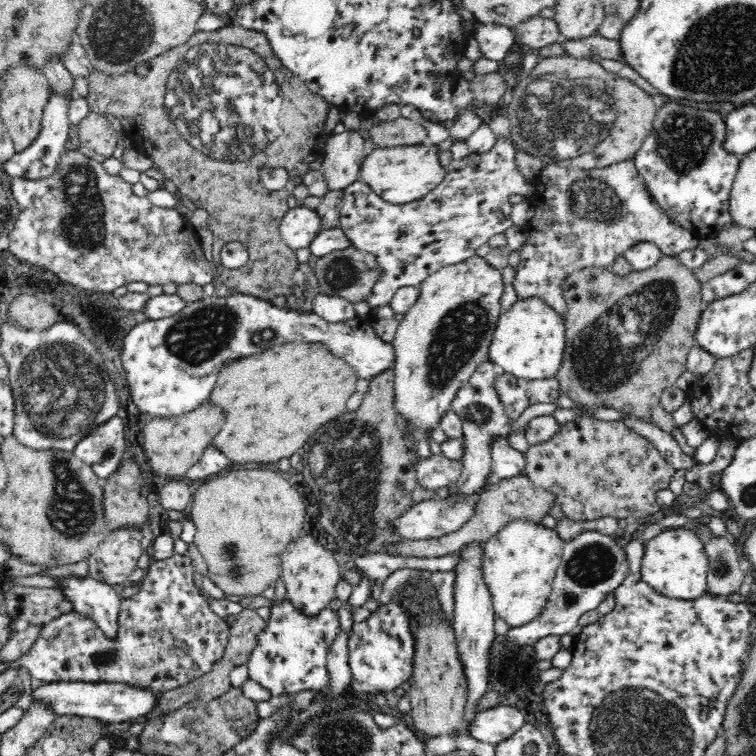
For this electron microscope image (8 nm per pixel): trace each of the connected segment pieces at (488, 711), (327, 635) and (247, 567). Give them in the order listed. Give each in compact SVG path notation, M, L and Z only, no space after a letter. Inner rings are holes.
M499 702L493 707L479 710L467 724L466 732L478 742L495 745L512 736L524 723L521 710Z
M290 599L273 600L265 625L256 635L256 642L249 654L247 664L249 679L268 689L272 696L300 690L326 691L332 677L328 673L327 654L340 634L340 613L331 607L318 614L307 615L298 610Z
M236 470L226 478L196 484L190 520L196 526L192 544L204 558L207 575L228 596L260 596L280 578L281 554L300 536L304 504L282 476L270 470Z

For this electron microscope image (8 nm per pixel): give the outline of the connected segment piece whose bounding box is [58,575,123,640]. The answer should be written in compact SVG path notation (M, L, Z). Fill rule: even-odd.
M87 575L62 580L58 588L68 595L74 610L91 618L110 640L117 638L123 599L113 585Z

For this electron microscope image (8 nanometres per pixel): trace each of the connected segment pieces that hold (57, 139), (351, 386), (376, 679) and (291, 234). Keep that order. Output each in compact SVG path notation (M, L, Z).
M54 87L50 88L48 100L43 106L41 131L36 140L28 148L16 151L6 162L2 163L3 171L10 177L37 179L48 176L57 169L59 156L66 150L64 143L69 136L69 131L73 129L69 123L68 108L75 95L70 96L68 93L56 93L51 90L54 90Z
M284 342L262 354L236 360L220 370L218 384L210 396L214 404L224 406L224 412L228 412L226 424L214 438L214 444L236 464L268 464L292 456L322 424L346 412L346 400L356 392L358 379L356 371L344 359L332 354L320 342Z
M393 601L380 604L365 621L354 621L347 639L352 673L351 690L377 694L380 691L393 691L408 681L415 644L411 635L411 622L399 604Z
M304 206L290 209L279 226L281 239L292 251L310 248L321 230L321 220L316 211Z

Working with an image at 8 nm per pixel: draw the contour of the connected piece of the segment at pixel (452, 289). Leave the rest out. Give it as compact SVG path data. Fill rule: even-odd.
M476 254L455 265L440 267L419 284L416 302L404 313L395 337L391 340L396 353L394 362L394 393L396 409L401 418L407 418L413 432L425 431L430 434L440 418L450 411L450 403L456 391L472 376L476 368L489 360L489 346L500 314L504 311L500 296L504 292L501 269L492 266L484 257Z

